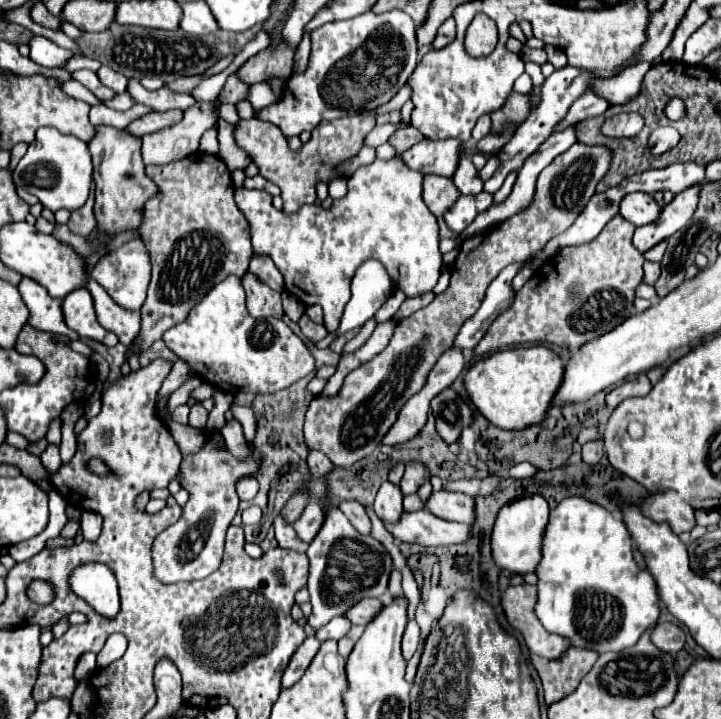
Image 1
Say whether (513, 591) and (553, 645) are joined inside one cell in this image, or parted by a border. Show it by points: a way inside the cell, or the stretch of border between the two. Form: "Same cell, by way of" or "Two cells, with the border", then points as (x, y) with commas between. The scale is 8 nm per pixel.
Same cell, by way of (551, 644)

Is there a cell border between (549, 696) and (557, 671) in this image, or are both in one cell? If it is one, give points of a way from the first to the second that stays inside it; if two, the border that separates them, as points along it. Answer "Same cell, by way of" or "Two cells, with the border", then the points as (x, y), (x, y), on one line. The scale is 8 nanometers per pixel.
Same cell, by way of (557, 694)

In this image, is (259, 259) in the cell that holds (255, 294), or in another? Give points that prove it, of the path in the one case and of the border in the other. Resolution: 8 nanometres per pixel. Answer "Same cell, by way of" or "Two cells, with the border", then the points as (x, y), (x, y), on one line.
Two cells, with the border (248, 271), (257, 274), (258, 278), (261, 278), (262, 282), (265, 282), (270, 288), (272, 288), (272, 290), (276, 290), (276, 292), (281, 293)

